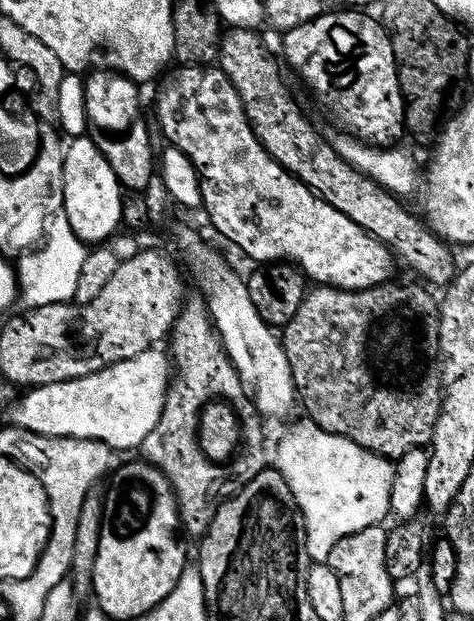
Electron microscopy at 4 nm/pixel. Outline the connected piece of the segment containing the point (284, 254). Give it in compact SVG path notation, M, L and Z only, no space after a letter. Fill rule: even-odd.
M181 65L176 69L178 71L170 70L160 80L157 123L162 133L170 139L169 143L179 148L199 169L200 206L209 214L210 225L223 238L230 239L247 258L254 259L254 264L288 261L300 267L317 285L340 287L342 291L362 291L365 287L390 282L392 275L389 274L395 264L392 250L374 235L368 235L362 227L355 225L347 213L339 213L339 209L323 201L306 183L296 179L290 171L283 169L283 165L279 165L279 161L269 156L267 149L263 149L255 137L239 93L220 66Z

